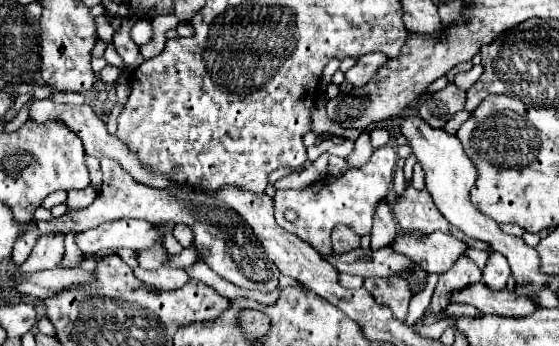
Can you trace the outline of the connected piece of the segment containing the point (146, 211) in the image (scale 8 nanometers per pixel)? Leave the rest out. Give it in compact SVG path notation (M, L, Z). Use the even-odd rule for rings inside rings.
M102 157L100 165L104 173L102 195L86 209L70 211L66 217L58 217L54 221L40 221L40 235L58 231L80 233L116 219L144 219L152 225L182 223L192 229L194 247L204 253L204 263L220 277L232 281L238 287L264 289L266 293L278 287L278 267L270 263L252 229L246 225L246 221L242 221L242 217L238 217L238 213L234 213L234 209L222 205L222 201L214 201L214 197L202 197L202 193L186 193L186 189L178 189L178 193L166 193L166 189L150 189L148 185L138 185L138 181L134 181L122 169L122 165L118 165L118 161L110 161L106 157Z

